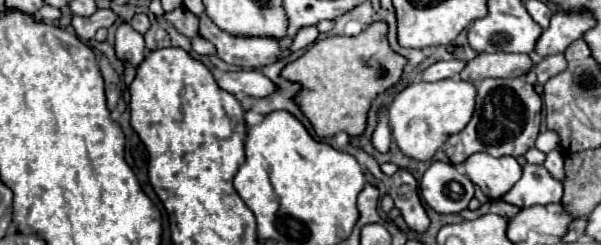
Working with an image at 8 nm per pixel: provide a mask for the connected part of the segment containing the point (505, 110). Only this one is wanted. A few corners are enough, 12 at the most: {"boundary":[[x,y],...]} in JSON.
{"boundary":[[482,79],[470,123],[446,141],[520,157],[540,133],[542,101],[524,79]]}

